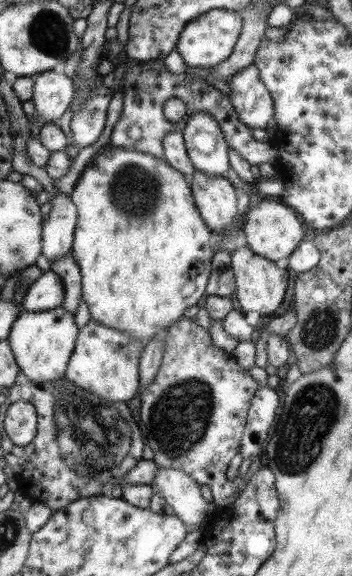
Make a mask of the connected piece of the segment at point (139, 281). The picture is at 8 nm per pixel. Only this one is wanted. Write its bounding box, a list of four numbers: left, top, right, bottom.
[70,144,215,344]

